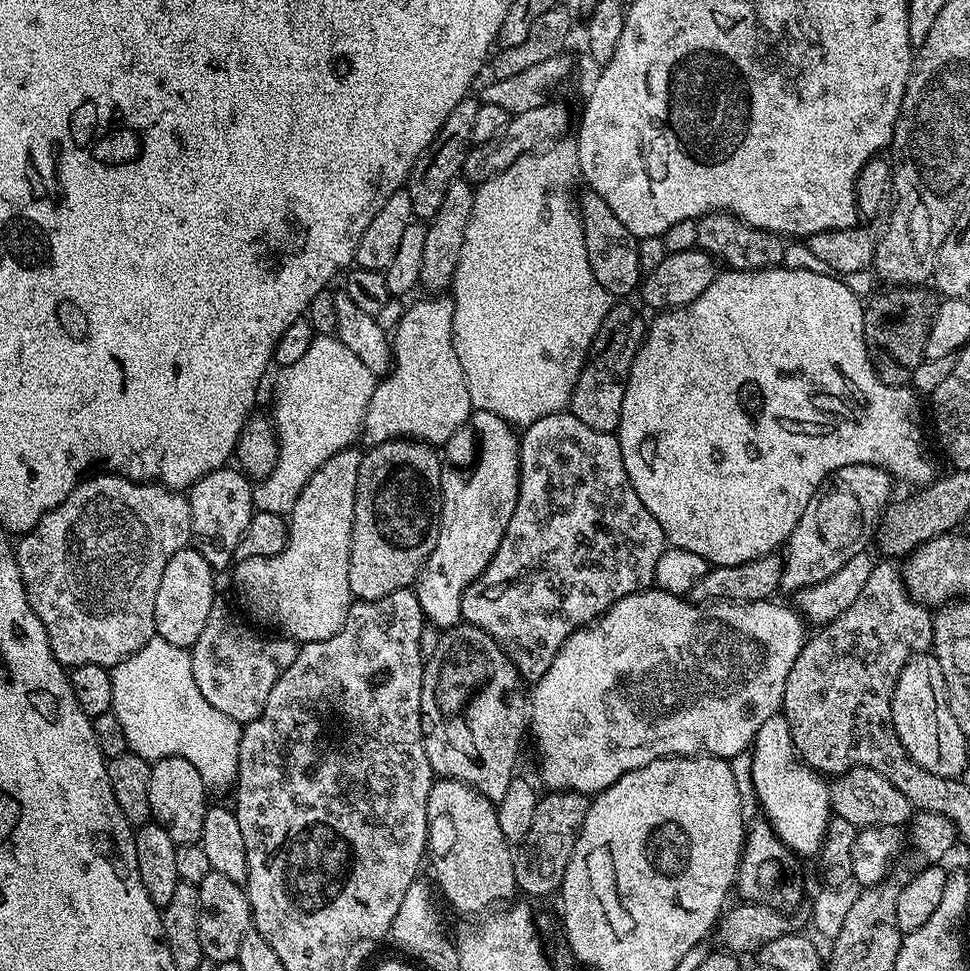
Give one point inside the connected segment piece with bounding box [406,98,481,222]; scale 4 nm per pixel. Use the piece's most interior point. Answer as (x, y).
(443, 162)

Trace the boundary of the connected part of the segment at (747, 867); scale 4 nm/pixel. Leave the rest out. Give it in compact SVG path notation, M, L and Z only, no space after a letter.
M757 818L747 825L744 849L740 855L740 869L734 883L735 891L741 892L745 901L765 904L771 908L789 910L804 896L804 876L800 873L801 861L796 853L778 839L768 821Z

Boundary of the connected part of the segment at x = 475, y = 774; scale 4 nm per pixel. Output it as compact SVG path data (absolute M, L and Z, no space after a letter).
M461 622L453 628L439 633L440 641L432 648L432 653L427 653L422 674L422 702L420 703L420 721L422 722L422 734L426 746L426 758L430 758L430 766L437 777L445 780L457 780L463 784L469 784L474 790L478 790L487 800L499 802L506 794L510 782L517 775L516 763L520 760L520 743L526 740L526 688L520 679L518 670L510 662L510 658L502 650L502 646L493 636L486 634L478 626Z

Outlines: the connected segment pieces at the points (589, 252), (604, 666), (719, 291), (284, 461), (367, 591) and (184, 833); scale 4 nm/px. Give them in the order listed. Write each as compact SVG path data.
M584 190L578 196L578 211L580 220L584 223L584 241L586 242L586 258L590 258L590 270L594 270L594 278L598 278L598 283L602 286L602 290L606 290L613 298L628 298L628 295L635 293L642 283L642 271L640 272L640 248L637 237L630 234L630 230L626 230L626 226L622 226L622 222L618 222L618 217L614 214L614 210L610 210L610 206L606 206L606 202L602 202L602 198L598 198L598 194L591 190Z
M658 587L646 588L642 592L635 592L626 598L622 598L618 602L614 602L591 624L579 628L574 634L570 634L570 638L566 638L564 645L558 650L558 654L554 658L554 662L550 662L550 670L546 670L546 674L542 674L540 680L535 681L530 688L530 736L536 739L536 748L540 751L540 776L544 779L545 789L553 792L582 792L585 794L595 794L606 790L614 782L618 782L618 778L622 778L626 774L630 774L630 770L638 770L642 766L646 766L655 760L664 760L667 756L718 756L721 758L729 758L740 751L751 749L752 740L758 734L758 730L766 723L766 718L777 715L781 711L784 702L784 691L786 690L786 678L790 674L790 666L794 666L794 658L798 658L798 654L802 650L806 639L805 621L802 619L795 607L788 606L783 608L780 604L772 604L771 599L759 600L758 602L750 602L742 604L735 600L721 600L719 602L709 602L707 604L693 604L691 599L675 596L669 592L663 592Z
M788 267L763 268L757 272L721 271L716 280L710 282L710 286L706 286L698 298L694 298L694 302L685 308L661 311L657 315L660 317L647 325L642 346L630 366L618 429L626 474L638 498L642 498L642 506L646 506L646 510L654 514L658 526L662 526L665 541L673 548L702 554L709 566L738 566L773 555L779 544L779 548L787 545L816 488L840 467L873 464L887 471L897 481L905 480L915 486L927 486L937 475L935 466L924 457L924 432L920 429L921 401L917 393L908 390L904 404L900 404L901 389L894 384L883 384L870 362L864 341L862 300L844 285L847 283L843 279L827 271L811 272L808 268Z
M317 334L305 356L294 366L280 368L278 374L276 393L272 396L276 409L270 412L270 419L280 441L280 453L268 476L253 487L252 503L257 512L284 516L291 513L314 470L357 443L378 380L332 334Z
M384 438L377 448L365 451L360 457L360 469L358 470L358 486L354 498L354 522L352 523L352 549L350 550L350 590L356 600L377 600L386 598L386 594L394 594L394 590L402 590L409 587L420 575L420 567L430 558L434 550L434 542L438 542L438 530L440 529L440 474L442 465L436 457L437 449L425 446L423 443L411 444L408 438Z
M171 756L155 761L150 767L150 810L152 820L170 834L170 838L178 844L198 844L202 834L202 826L206 822L206 810L210 807L210 789L202 782L202 774L186 758Z

